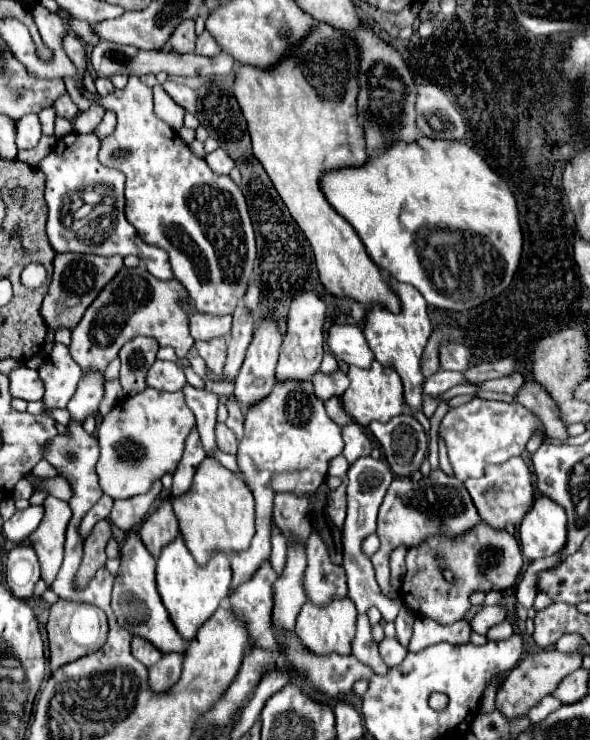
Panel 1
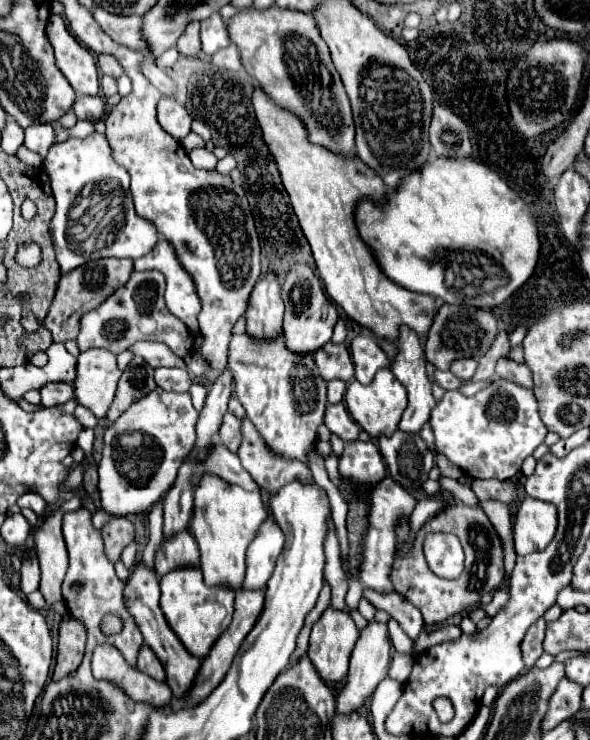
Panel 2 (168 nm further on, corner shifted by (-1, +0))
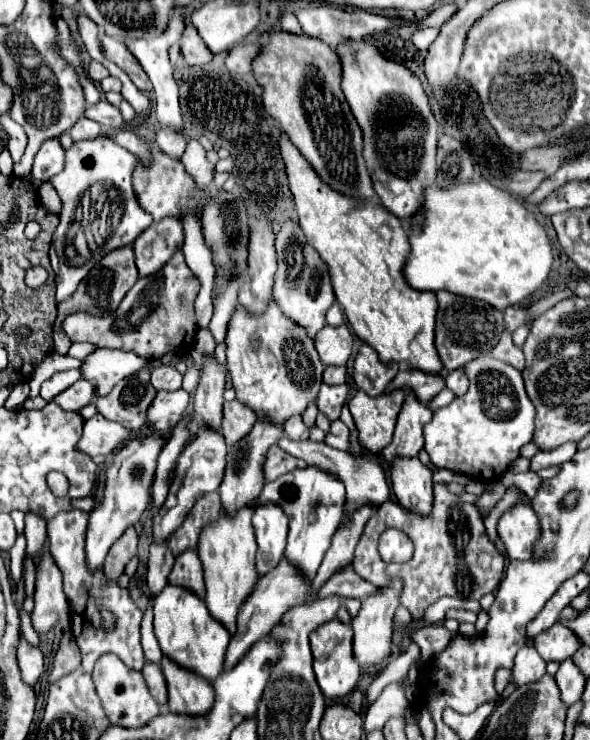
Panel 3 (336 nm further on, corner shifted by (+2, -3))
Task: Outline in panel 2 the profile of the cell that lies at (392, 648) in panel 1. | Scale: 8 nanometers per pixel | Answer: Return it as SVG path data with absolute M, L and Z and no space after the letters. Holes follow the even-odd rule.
M369 621L361 631L359 631L359 639L355 643L355 651L351 655L351 667L349 667L349 677L347 677L347 685L341 691L339 699L337 699L337 711L339 713L353 713L357 711L357 707L361 707L365 703L365 699L375 691L377 683L381 679L387 677L387 669L391 665L393 659L393 643L387 631L387 623L377 623L377 621Z

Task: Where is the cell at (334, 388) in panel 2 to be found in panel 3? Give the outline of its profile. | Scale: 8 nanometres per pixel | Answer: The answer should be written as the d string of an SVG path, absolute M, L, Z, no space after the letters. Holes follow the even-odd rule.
M332 366L324 370L324 384L328 386L338 386L346 382L346 368L342 366Z

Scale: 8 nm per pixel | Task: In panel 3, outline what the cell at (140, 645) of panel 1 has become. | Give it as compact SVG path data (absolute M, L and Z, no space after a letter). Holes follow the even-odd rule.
M146 662L144 668L142 668L142 676L152 692L152 696L156 700L160 700L162 706L166 706L168 702L168 696L166 696L166 680L164 680L164 674L160 670L160 664L154 664L154 662Z

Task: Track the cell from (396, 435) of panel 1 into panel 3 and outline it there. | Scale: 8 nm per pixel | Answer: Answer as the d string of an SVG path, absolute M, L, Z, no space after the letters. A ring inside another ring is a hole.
M394 458L390 482L396 500L410 512L428 514L432 508L432 470L418 458Z

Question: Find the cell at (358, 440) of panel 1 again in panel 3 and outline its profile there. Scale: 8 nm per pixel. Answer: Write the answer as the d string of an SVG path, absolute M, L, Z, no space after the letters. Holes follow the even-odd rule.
M322 384L316 406L330 422L334 422L334 420L340 418L340 410L344 406L346 396L348 396L348 386L346 384L340 384L340 386Z

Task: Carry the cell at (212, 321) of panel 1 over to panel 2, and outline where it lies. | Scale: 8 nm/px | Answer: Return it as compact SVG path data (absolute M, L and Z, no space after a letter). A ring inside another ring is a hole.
M243 333L231 339L229 369L233 373L237 399L267 445L285 459L307 463L307 451L315 443L317 427L323 423L327 407L327 381L319 375L313 355L291 355L283 347L283 335L259 343Z

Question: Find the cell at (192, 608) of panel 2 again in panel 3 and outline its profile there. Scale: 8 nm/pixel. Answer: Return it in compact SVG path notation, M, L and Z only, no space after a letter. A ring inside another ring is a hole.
M168 584L154 600L154 632L160 642L162 654L180 666L200 674L208 682L214 682L218 674L222 674L220 666L224 664L224 650L230 642L228 628L216 620L204 600L196 596L192 590L182 586Z

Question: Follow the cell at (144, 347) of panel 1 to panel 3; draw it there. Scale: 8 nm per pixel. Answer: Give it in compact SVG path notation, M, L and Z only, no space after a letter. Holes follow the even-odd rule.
M140 370L120 380L108 398L98 398L98 412L122 424L128 430L140 430L146 422L146 410L156 396L156 388L150 384L150 372Z

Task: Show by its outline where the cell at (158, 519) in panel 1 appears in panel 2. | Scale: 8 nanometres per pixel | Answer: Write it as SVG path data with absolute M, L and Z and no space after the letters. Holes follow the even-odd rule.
M181 531L171 541L161 545L155 557L155 569L159 577L179 567L199 567L199 547L189 531Z

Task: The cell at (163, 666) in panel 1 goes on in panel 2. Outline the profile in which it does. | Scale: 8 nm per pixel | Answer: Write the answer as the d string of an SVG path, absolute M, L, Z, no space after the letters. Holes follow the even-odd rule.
M97 645L91 663L95 679L105 679L119 687L129 699L147 703L155 709L171 703L171 689L153 677L125 663L123 655L113 645Z

